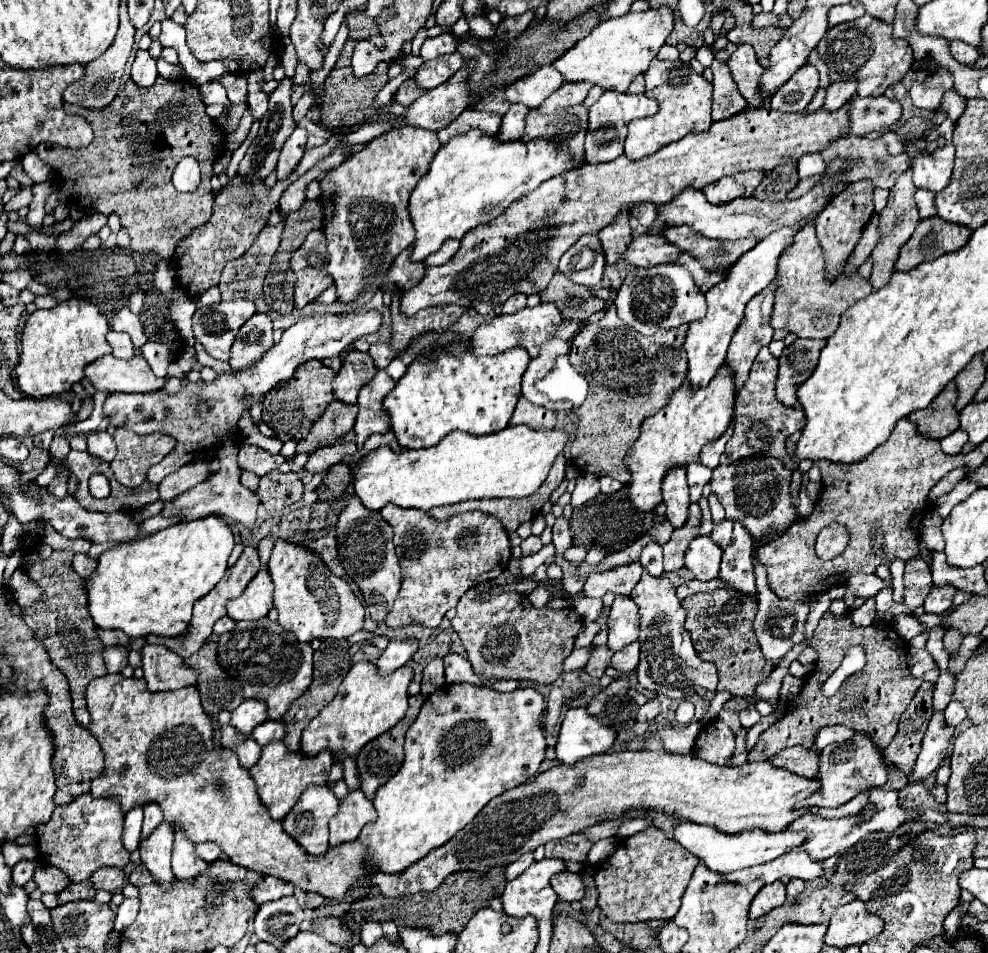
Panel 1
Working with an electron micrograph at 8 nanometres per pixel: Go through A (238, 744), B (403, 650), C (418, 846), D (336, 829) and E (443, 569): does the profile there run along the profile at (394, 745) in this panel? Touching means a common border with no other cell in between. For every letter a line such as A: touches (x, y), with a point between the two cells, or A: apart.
A: apart
B: apart
C: touches (404, 750)
D: touches (366, 795)
E: apart

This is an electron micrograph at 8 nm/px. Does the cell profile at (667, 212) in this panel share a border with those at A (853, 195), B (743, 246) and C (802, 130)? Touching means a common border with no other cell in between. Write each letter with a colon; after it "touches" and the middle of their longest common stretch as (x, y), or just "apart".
A: touches (824, 207)
B: touches (710, 237)
C: touches (679, 194)

